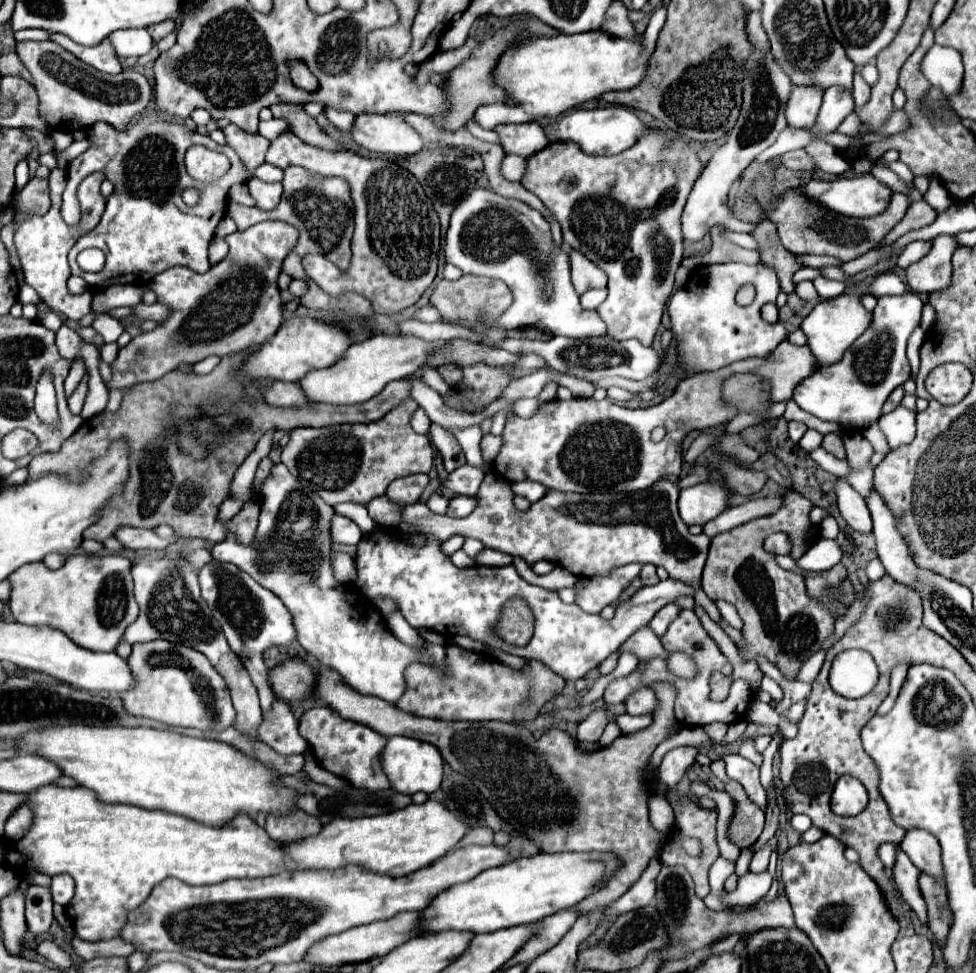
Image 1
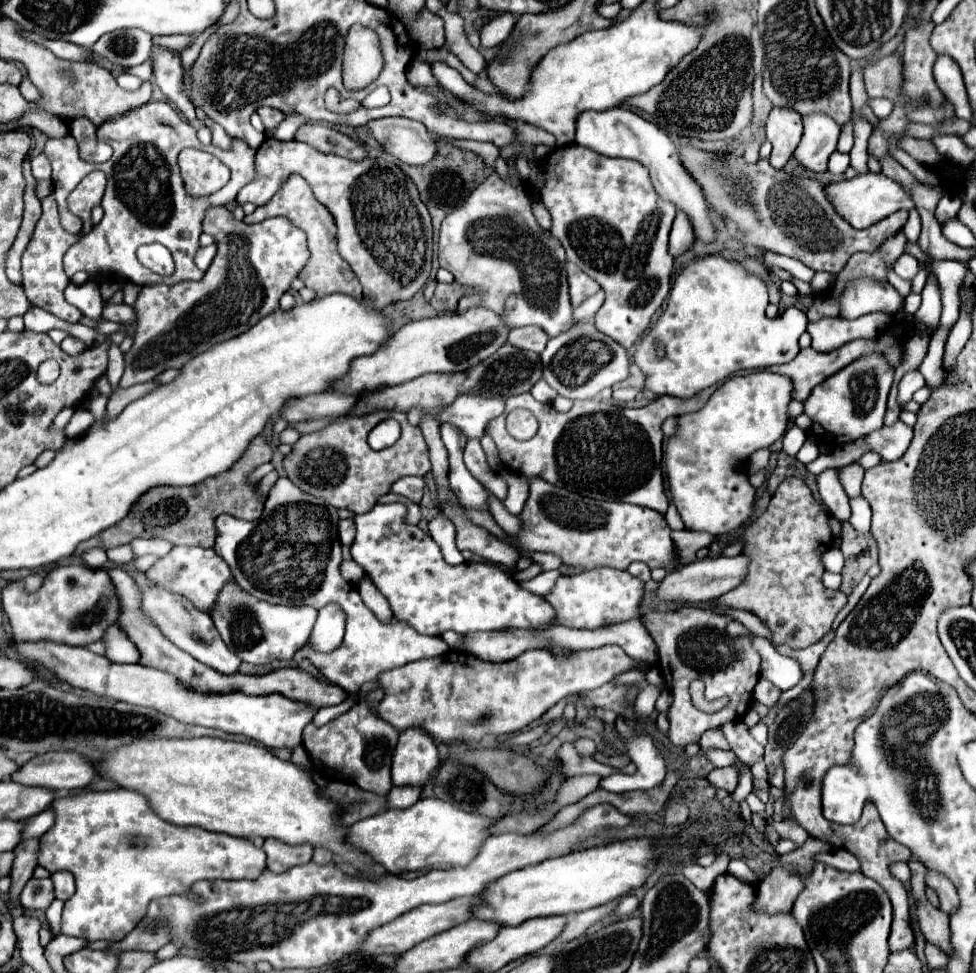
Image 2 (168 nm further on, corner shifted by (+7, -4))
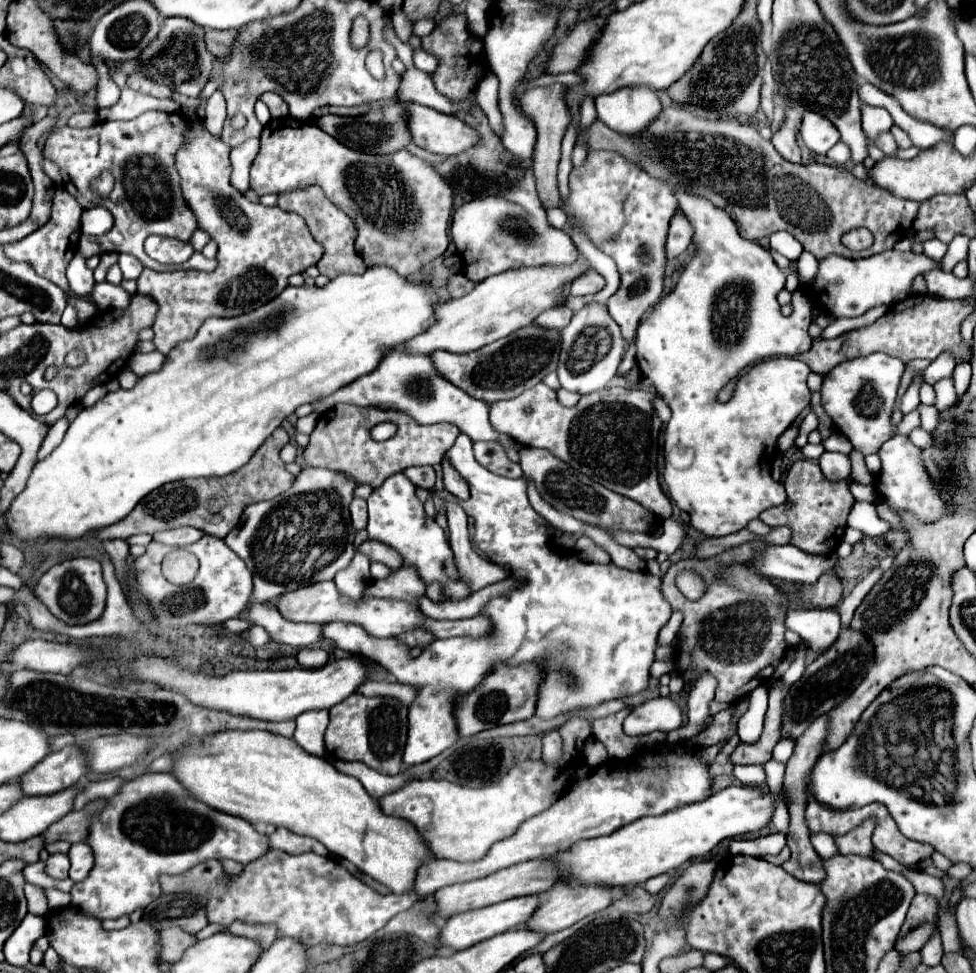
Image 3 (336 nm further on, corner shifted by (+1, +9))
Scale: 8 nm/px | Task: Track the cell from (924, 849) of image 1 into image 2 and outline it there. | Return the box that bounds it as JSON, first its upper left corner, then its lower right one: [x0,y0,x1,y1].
[926,870,958,914]

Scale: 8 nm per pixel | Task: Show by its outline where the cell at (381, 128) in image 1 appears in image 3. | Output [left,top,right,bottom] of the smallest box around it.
[406,103,478,157]

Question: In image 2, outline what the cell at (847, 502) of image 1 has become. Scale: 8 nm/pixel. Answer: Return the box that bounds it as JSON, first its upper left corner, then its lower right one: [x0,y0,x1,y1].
[818,468,850,522]

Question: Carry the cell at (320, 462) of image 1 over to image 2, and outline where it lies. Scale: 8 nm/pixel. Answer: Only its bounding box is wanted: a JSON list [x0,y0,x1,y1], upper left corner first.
[284,410,430,514]

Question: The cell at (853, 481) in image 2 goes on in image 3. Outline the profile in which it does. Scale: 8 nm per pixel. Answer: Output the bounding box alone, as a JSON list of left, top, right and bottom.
[850,481,876,501]

